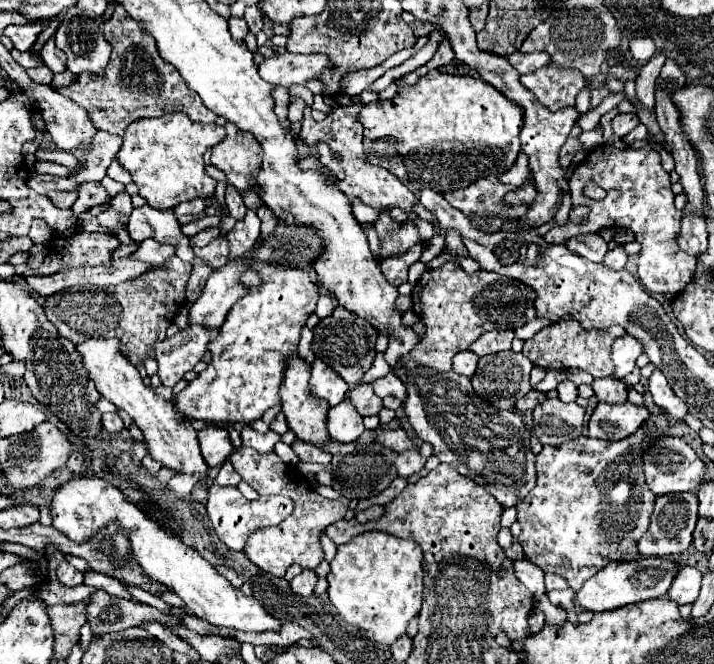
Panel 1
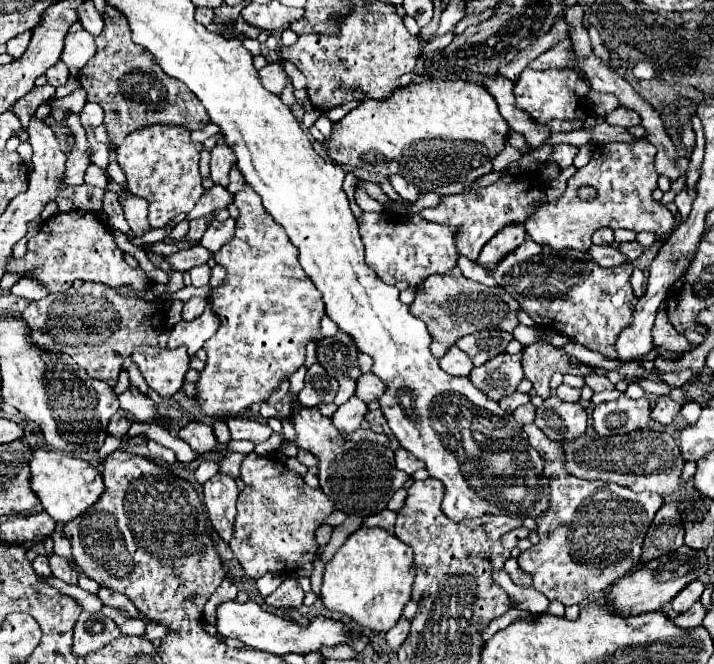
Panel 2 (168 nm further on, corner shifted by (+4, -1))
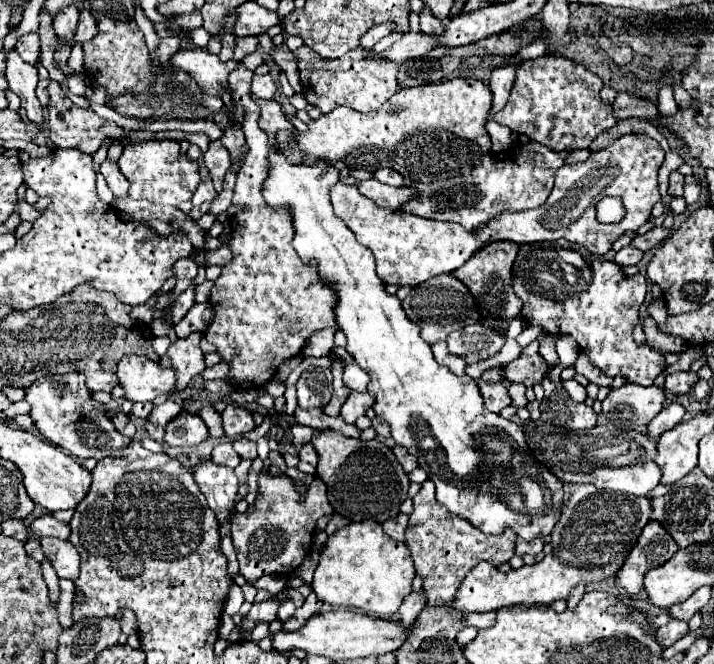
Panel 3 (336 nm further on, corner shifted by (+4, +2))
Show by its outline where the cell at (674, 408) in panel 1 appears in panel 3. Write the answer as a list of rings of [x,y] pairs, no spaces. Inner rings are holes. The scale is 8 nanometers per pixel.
[[[671,402],[667,406],[663,406],[663,410],[647,424],[647,436],[649,440],[657,440],[665,430],[675,428],[677,424],[681,424],[685,416],[685,408],[677,402]]]

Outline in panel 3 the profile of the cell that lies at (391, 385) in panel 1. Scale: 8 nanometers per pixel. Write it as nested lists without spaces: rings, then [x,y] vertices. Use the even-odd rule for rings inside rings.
[[[345,364],[345,368],[343,368],[343,382],[351,390],[367,390],[369,374],[367,374],[367,370],[363,370],[357,364]]]

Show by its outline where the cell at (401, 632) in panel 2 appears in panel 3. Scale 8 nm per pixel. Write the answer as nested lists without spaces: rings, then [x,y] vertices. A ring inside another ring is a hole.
[[[411,592],[403,600],[403,604],[399,608],[399,618],[403,618],[403,626],[409,626],[411,622],[415,622],[419,612],[425,608],[425,602],[427,602],[425,592]]]

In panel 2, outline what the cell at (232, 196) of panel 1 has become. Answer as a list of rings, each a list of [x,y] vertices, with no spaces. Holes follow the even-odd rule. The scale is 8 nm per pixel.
[[[213,185],[213,187],[205,193],[205,197],[199,199],[199,203],[195,205],[192,211],[187,215],[186,219],[193,220],[205,217],[205,215],[209,215],[209,213],[217,213],[217,211],[225,209],[231,201],[233,201],[233,195],[231,195],[225,187]]]

